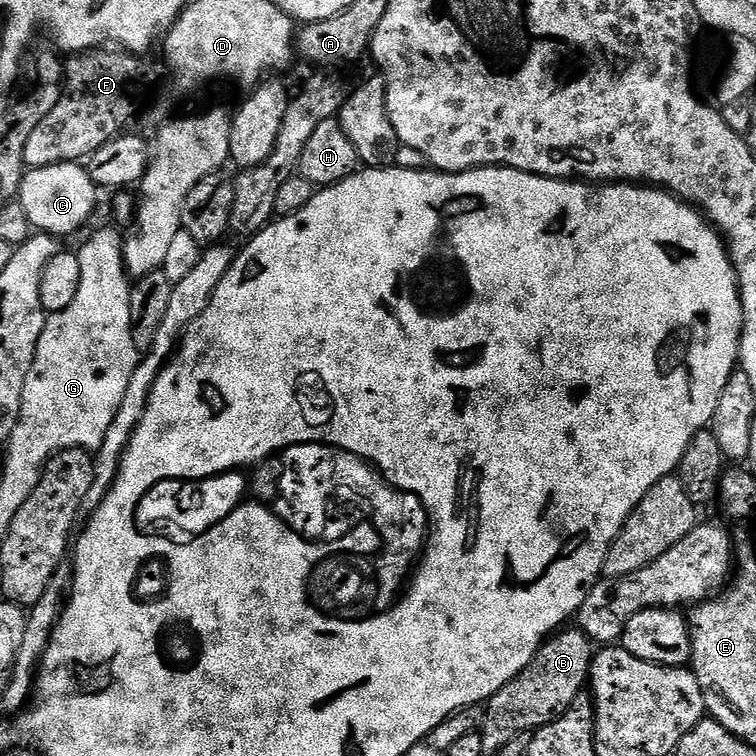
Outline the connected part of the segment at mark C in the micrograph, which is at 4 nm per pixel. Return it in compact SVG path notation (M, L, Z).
M55 163L54 166L27 169L24 173L19 204L26 210L33 229L41 233L65 238L78 231L96 208L99 191L88 169L81 163Z

